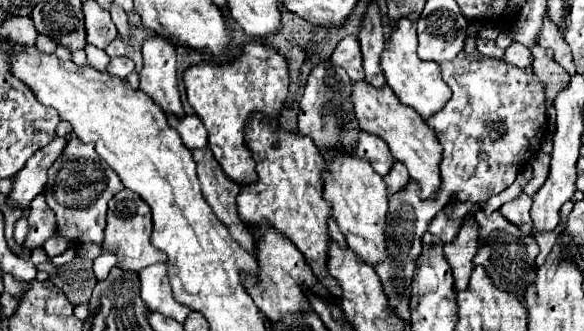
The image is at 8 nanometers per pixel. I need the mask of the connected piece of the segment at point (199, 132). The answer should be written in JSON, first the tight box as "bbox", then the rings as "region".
{"bbox":[167,113,207,151],"region":[[[167,113],[167,121],[173,129],[177,129],[187,149],[193,151],[193,149],[207,147],[207,129],[197,115],[185,115],[183,119],[177,119],[175,115]]]}

